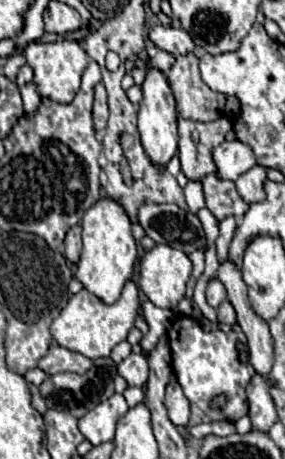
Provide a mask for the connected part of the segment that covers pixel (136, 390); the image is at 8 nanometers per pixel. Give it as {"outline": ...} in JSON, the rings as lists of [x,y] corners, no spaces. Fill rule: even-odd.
{"outline":[[[128,386],[128,388],[124,390],[124,398],[126,398],[126,402],[128,402],[130,406],[136,406],[136,404],[140,404],[140,402],[144,400],[144,392],[142,392],[140,386]]]}

